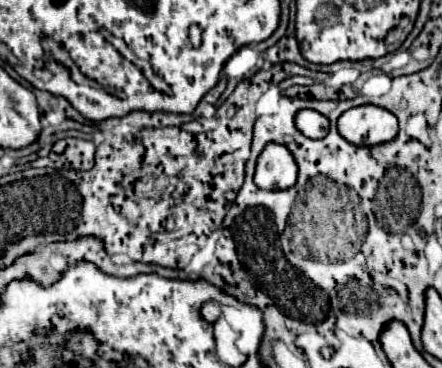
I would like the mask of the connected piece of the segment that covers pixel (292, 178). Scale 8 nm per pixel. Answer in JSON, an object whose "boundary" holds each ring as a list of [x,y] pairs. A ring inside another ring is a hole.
{"boundary":[[[268,144],[256,162],[254,182],[264,190],[288,190],[296,184],[298,166],[282,144]]]}

